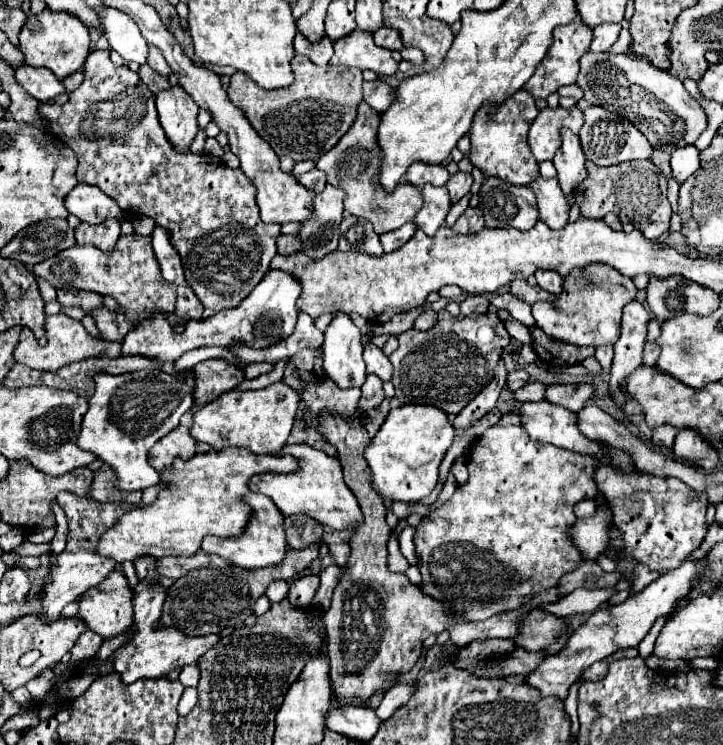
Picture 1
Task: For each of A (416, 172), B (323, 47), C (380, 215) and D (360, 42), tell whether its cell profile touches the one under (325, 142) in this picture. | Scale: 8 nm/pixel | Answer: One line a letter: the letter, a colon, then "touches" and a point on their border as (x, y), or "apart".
A: apart
B: touches (311, 60)
C: touches (344, 133)
D: touches (346, 66)

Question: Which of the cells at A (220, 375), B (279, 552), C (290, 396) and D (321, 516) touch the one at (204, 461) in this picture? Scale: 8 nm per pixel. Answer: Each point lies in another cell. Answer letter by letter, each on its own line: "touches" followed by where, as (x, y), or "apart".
A: apart
B: touches (243, 530)
C: touches (246, 448)
D: touches (277, 472)

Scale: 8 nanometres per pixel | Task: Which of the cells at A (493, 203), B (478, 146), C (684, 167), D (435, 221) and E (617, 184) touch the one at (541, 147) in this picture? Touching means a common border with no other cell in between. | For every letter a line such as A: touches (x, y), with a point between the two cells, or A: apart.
A: apart
B: touches (527, 140)
C: apart
D: apart
E: apart

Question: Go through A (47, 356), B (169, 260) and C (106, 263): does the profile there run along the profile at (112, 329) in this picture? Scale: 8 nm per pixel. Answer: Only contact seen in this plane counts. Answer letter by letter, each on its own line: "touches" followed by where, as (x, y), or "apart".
A: touches (110, 340)
B: apart
C: touches (126, 317)

